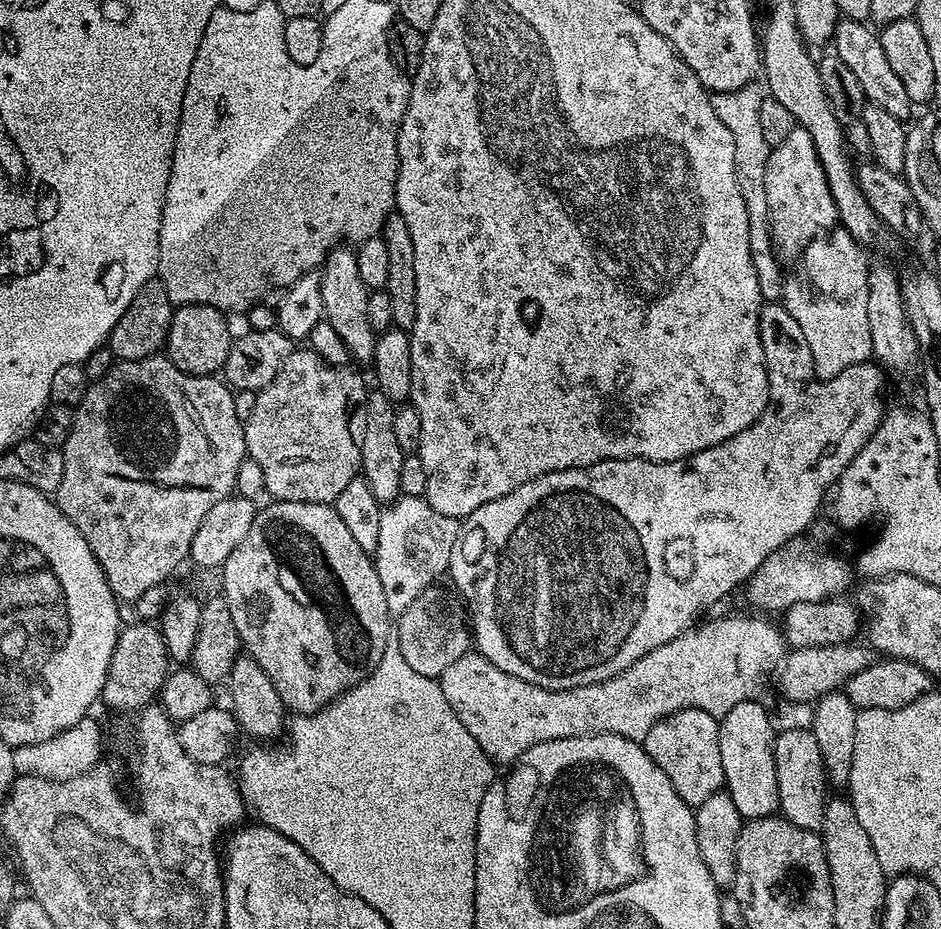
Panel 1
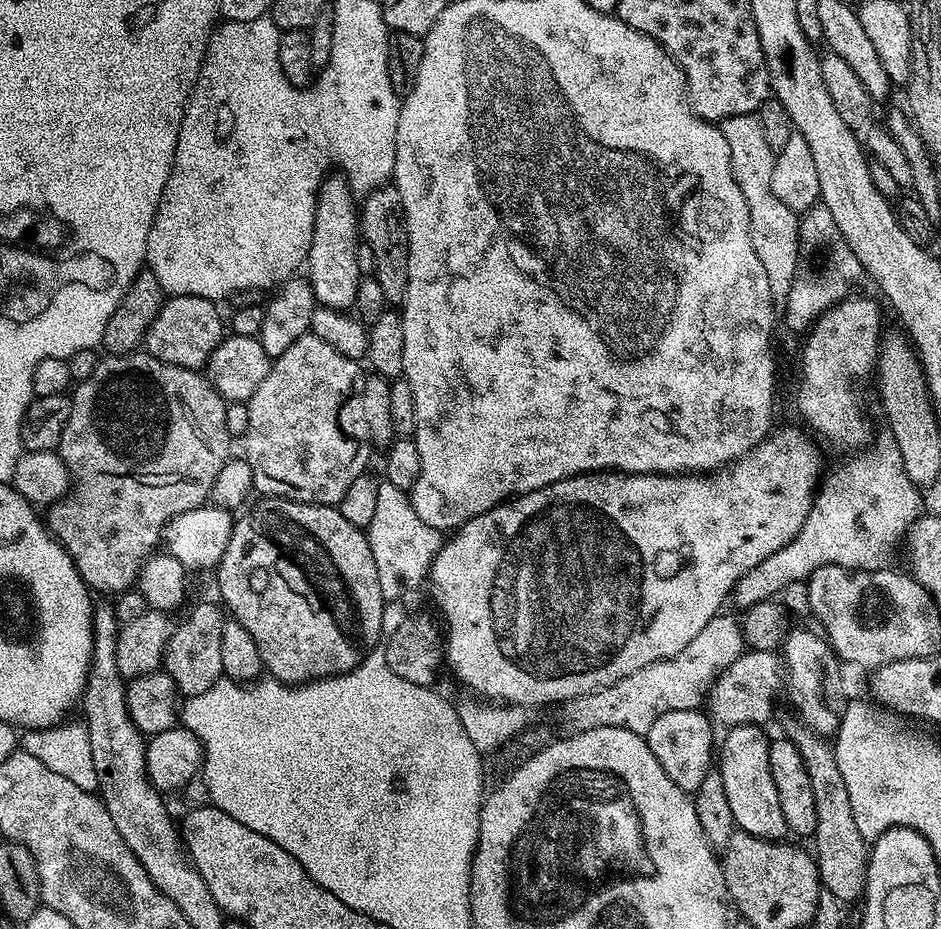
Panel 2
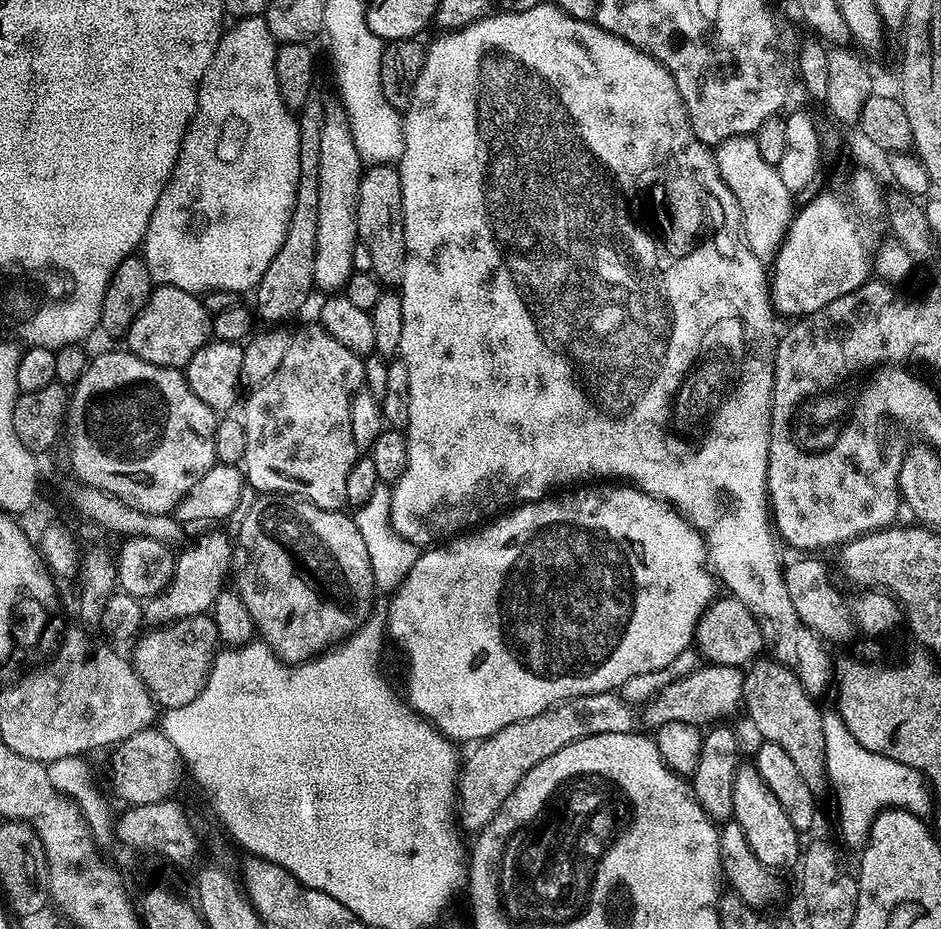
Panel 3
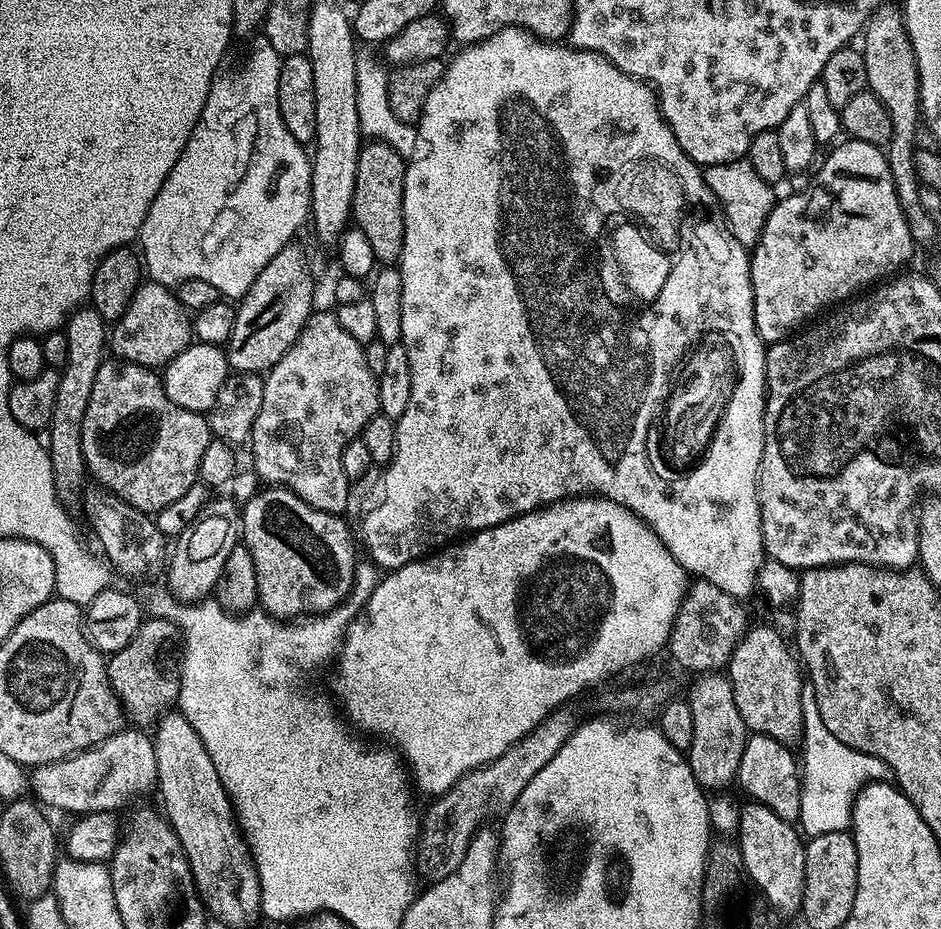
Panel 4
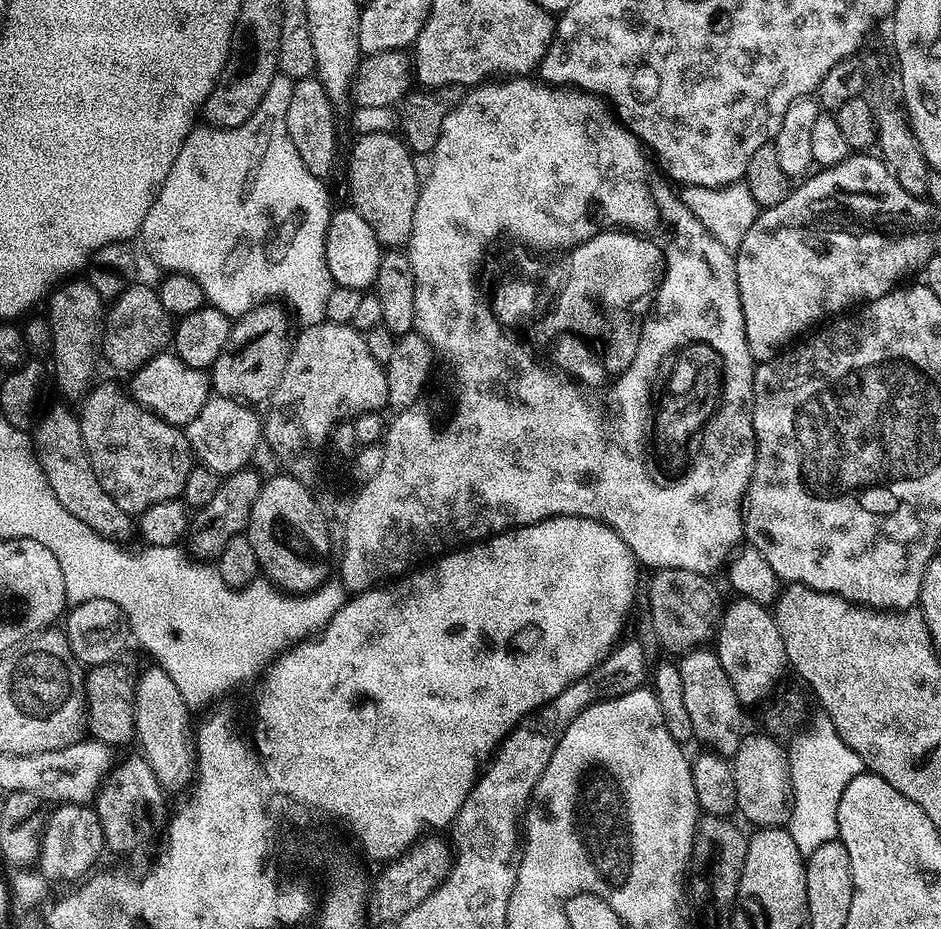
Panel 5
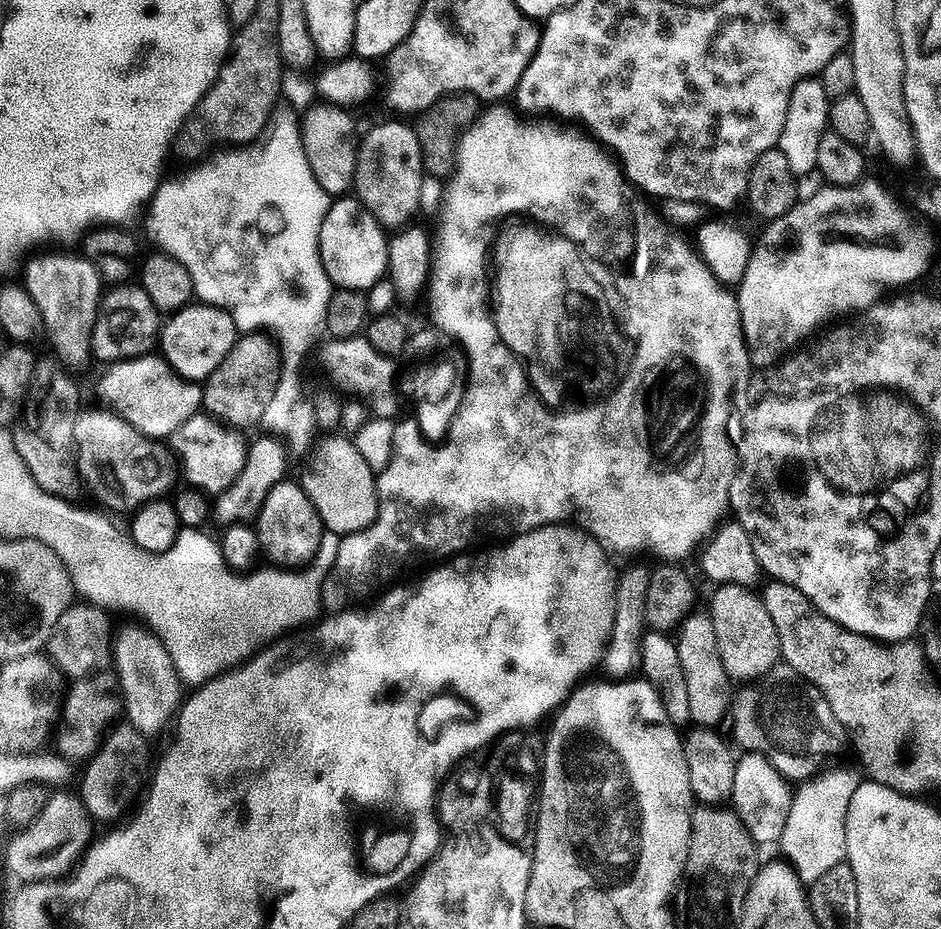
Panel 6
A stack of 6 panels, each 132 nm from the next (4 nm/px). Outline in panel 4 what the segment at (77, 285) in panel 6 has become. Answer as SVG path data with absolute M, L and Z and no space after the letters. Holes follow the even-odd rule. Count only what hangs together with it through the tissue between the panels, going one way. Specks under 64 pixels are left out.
M81 306L69 315L63 331L66 334L66 362L60 372L52 421L46 429L46 447L54 470L56 492L61 501L69 502L81 499L82 487L86 482L86 465L82 454L82 418L86 418L86 406L90 390L94 390L94 378L100 364L106 360L106 321L100 317L96 308Z

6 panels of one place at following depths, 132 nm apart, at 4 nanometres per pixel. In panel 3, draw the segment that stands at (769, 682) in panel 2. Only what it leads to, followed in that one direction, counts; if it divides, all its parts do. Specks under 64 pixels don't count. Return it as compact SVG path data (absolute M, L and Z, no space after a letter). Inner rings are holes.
M705 663L697 666L693 672L670 682L662 690L658 690L646 701L643 701L640 716L648 730L666 726L666 722L690 722L697 726L709 725L717 718L728 715L739 709L744 695L744 672L734 666Z

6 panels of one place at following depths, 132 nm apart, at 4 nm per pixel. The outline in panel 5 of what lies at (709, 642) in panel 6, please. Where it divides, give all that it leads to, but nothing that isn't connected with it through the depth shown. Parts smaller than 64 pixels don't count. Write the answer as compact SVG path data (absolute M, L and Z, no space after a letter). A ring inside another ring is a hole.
M701 646L679 657L678 667L682 674L682 699L690 714L690 722L696 731L695 739L701 740L717 756L731 758L736 755L742 737L745 735L745 705L740 703L738 694L722 670L722 662L711 647Z

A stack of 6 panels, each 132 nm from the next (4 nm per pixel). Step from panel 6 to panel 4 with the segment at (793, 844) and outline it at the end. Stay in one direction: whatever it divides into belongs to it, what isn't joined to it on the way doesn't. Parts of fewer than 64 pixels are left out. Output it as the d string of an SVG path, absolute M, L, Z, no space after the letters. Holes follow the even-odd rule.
M806 686L802 690L802 726L804 733L800 735L799 747L804 748L804 760L802 756L802 779L800 781L802 810L798 821L799 831L808 838L818 834L830 834L833 830L847 832L852 822L852 803L856 801L856 796L867 784L883 781L889 775L888 767L876 756L859 752L838 742L838 738L834 738L834 734L826 730L826 722L822 722L822 714L818 714L816 692L811 686Z

